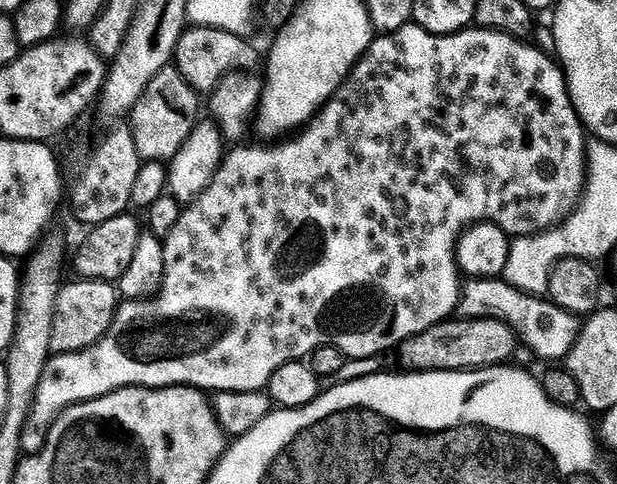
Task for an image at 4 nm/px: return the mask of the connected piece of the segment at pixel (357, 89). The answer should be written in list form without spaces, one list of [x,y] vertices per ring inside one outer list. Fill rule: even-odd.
[[[408,24],[408,25],[405,25],[405,26],[402,26],[402,28],[400,28],[400,29],[399,29],[399,31],[398,31],[398,33],[396,33],[396,34],[393,34],[393,35],[390,35],[390,36],[379,36],[379,37],[376,37],[376,38],[375,38],[375,39],[374,39],[374,41],[372,41],[372,43],[371,43],[371,46],[370,46],[370,48],[368,48],[368,50],[367,50],[367,52],[366,52],[366,54],[364,54],[364,55],[363,55],[363,57],[362,57],[362,58],[360,58],[360,59],[359,59],[359,62],[358,62],[358,64],[357,64],[357,65],[356,65],[356,66],[355,66],[355,67],[354,67],[354,68],[352,68],[352,70],[351,70],[351,72],[350,72],[350,74],[348,74],[348,76],[347,76],[347,78],[346,78],[346,80],[344,80],[344,81],[343,81],[343,83],[341,83],[341,85],[340,85],[340,86],[339,86],[339,91],[338,91],[338,92],[337,92],[337,93],[335,93],[335,94],[334,94],[334,96],[332,96],[332,97],[331,97],[331,98],[330,98],[330,99],[329,99],[329,101],[327,101],[327,102],[326,102],[326,104],[325,104],[325,105],[324,105],[324,106],[323,106],[323,109],[322,109],[322,110],[320,110],[320,111],[319,111],[319,113],[318,113],[318,115],[317,115],[317,116],[316,116],[316,117],[314,117],[314,118],[312,118],[312,119],[311,119],[311,121],[310,121],[310,123],[309,123],[309,124],[308,124],[308,125],[306,125],[306,126],[304,126],[304,127],[302,127],[302,129],[300,129],[300,130],[299,130],[299,131],[298,131],[298,133],[296,133],[296,134],[295,134],[295,135],[294,135],[294,136],[291,136],[291,137],[288,137],[288,138],[287,138],[287,139],[286,139],[286,141],[284,141],[284,142],[283,142],[283,143],[282,143],[282,144],[259,144],[259,145],[263,145],[263,146],[255,146],[255,147],[253,147],[253,148],[252,148],[252,150],[239,150],[239,149],[243,149],[243,148],[235,148],[235,149],[232,149],[232,150],[235,150],[235,151],[233,151],[233,152],[232,152],[232,154],[231,154],[231,151],[230,151],[230,153],[228,153],[228,154],[227,154],[227,155],[226,155],[226,157],[224,157],[224,159],[223,159],[223,162],[222,162],[222,163],[221,163],[221,164],[220,164],[220,168],[219,168],[219,170],[218,170],[218,171],[217,171],[217,172],[216,172],[216,175],[215,175],[215,176],[213,176],[213,180],[212,180],[212,183],[211,183],[211,184],[209,184],[209,186],[208,186],[208,187],[207,187],[207,188],[205,188],[205,190],[204,190],[204,192],[203,192],[203,194],[202,194],[202,195],[200,195],[200,197],[199,197],[199,198],[198,198],[198,199],[196,199],[196,201],[195,201],[195,202],[192,202],[192,204],[190,204],[190,205],[188,205],[188,206],[187,206],[187,207],[186,207],[186,209],[184,209],[184,210],[183,210],[183,211],[182,211],[182,214],[181,214],[181,215],[180,215],[180,217],[179,217],[179,219],[178,219],[178,220],[177,220],[177,222],[176,222],[176,223],[175,223],[175,224],[174,224],[174,226],[173,226],[173,228],[172,228],[172,232],[173,232],[173,233],[174,233],[174,235],[175,235],[175,237],[176,237],[176,238],[177,238],[177,239],[178,239],[178,240],[182,240],[182,239],[185,239],[185,238],[189,238],[189,237],[195,237],[195,238],[201,238],[201,237],[202,237],[202,236],[203,236],[203,235],[205,235],[205,234],[235,234],[235,259],[233,259],[233,260],[229,260],[229,259],[227,259],[227,254],[223,254],[223,258],[215,258],[215,254],[211,254],[211,258],[199,258],[199,270],[195,270],[195,266],[191,266],[191,282],[187,282],[187,286],[199,286],[199,290],[191,290],[191,298],[187,298],[187,294],[179,294],[179,290],[175,290],[175,282],[179,282],[179,278],[163,278],[163,283],[162,283],[162,289],[161,289],[161,290],[159,290],[159,292],[158,292],[158,294],[157,294],[157,297],[156,297],[156,298],[155,298],[155,299],[154,299],[154,301],[149,301],[149,300],[144,300],[144,301],[128,301],[128,302],[127,302],[127,303],[126,303],[126,306],[127,306],[127,311],[125,311],[125,312],[124,312],[124,314],[123,314],[123,311],[122,311],[122,312],[119,312],[119,313],[116,313],[116,315],[115,315],[115,320],[114,320],[114,322],[112,322],[112,324],[111,324],[111,328],[110,328],[110,330],[108,330],[108,331],[107,331],[107,333],[106,333],[106,334],[104,334],[104,335],[103,335],[103,337],[102,337],[102,338],[100,338],[100,340],[99,340],[99,342],[98,342],[98,343],[97,343],[97,345],[95,345],[95,346],[90,346],[90,348],[89,348],[89,349],[88,349],[88,350],[82,350],[82,351],[81,351],[81,352],[79,352],[79,353],[77,353],[77,354],[55,354],[55,355],[54,355],[54,356],[52,356],[52,357],[50,357],[50,358],[48,358],[48,359],[47,359],[47,367],[46,367],[46,368],[45,368],[45,372],[44,372],[44,373],[43,373],[43,375],[42,375],[42,376],[41,376],[41,380],[40,380],[40,381],[39,381],[39,386],[38,386],[38,388],[36,388],[36,390],[35,390],[35,400],[34,400],[34,402],[32,402],[32,403],[31,403],[31,413],[30,413],[30,414],[29,414],[29,415],[28,415],[28,417],[27,417],[27,425],[26,425],[26,429],[25,429],[25,433],[24,433],[24,436],[23,436],[23,441],[22,441],[22,449],[23,449],[23,450],[24,450],[24,451],[26,451],[26,453],[27,453],[27,454],[28,454],[28,455],[32,455],[32,454],[38,454],[38,453],[39,453],[39,449],[40,449],[40,448],[42,448],[42,446],[43,446],[43,439],[44,439],[44,437],[45,437],[45,435],[46,435],[46,433],[47,433],[47,431],[48,431],[48,430],[50,430],[50,428],[51,428],[51,425],[53,425],[53,423],[55,423],[55,422],[56,422],[56,420],[58,420],[58,419],[59,419],[59,417],[60,417],[60,416],[61,416],[61,415],[62,415],[62,414],[64,414],[64,413],[65,413],[65,412],[66,412],[66,411],[67,411],[67,410],[68,410],[68,409],[69,409],[69,407],[71,407],[71,406],[76,406],[76,405],[77,405],[77,404],[81,404],[81,403],[82,403],[82,402],[89,402],[89,401],[95,401],[95,400],[97,400],[97,399],[98,399],[98,398],[104,398],[104,397],[106,397],[106,395],[107,395],[107,394],[112,394],[112,393],[114,393],[114,392],[115,392],[115,391],[119,391],[119,390],[126,390],[126,389],[128,389],[128,388],[146,388],[146,389],[149,389],[149,390],[165,390],[165,389],[168,389],[168,388],[170,388],[170,387],[173,387],[173,386],[182,386],[182,387],[184,387],[184,388],[194,388],[194,389],[196,389],[196,390],[198,390],[198,391],[200,391],[200,392],[208,392],[208,391],[207,391],[207,390],[213,390],[213,391],[212,391],[212,392],[225,392],[225,393],[253,393],[253,392],[255,392],[255,391],[262,391],[262,390],[263,390],[263,389],[264,389],[264,388],[265,388],[265,387],[267,387],[267,385],[268,385],[268,384],[269,384],[269,380],[270,380],[270,379],[271,379],[271,377],[272,377],[272,376],[273,376],[273,374],[274,374],[274,373],[275,373],[275,372],[277,372],[277,370],[278,370],[278,369],[279,369],[279,368],[281,368],[281,367],[282,367],[282,366],[285,366],[285,365],[287,365],[287,364],[289,364],[289,363],[290,363],[290,362],[301,362],[301,361],[304,361],[304,360],[307,360],[307,359],[310,359],[310,356],[311,356],[311,354],[312,354],[312,353],[313,353],[313,351],[314,351],[314,350],[321,350],[321,349],[323,349],[323,348],[325,348],[325,347],[326,347],[326,346],[331,346],[331,347],[333,347],[333,349],[334,349],[334,350],[340,350],[340,352],[341,352],[341,353],[342,353],[342,354],[344,354],[344,355],[345,355],[345,356],[346,356],[346,357],[347,357],[347,358],[348,358],[348,359],[351,359],[351,358],[375,358],[375,357],[377,357],[377,356],[378,356],[378,354],[383,354],[383,353],[385,353],[385,352],[386,352],[386,350],[391,350],[391,349],[392,349],[392,350],[391,350],[391,351],[394,351],[394,350],[395,350],[395,349],[396,349],[396,348],[398,348],[398,347],[400,347],[400,346],[402,346],[402,345],[403,345],[403,343],[405,343],[405,342],[407,342],[407,341],[409,341],[409,340],[410,340],[410,338],[415,338],[415,337],[417,337],[417,336],[418,336],[418,335],[419,335],[419,334],[423,334],[423,333],[425,333],[425,332],[426,332],[426,331],[427,331],[427,330],[431,330],[431,329],[433,329],[433,328],[434,328],[434,326],[438,326],[438,325],[440,325],[440,324],[443,324],[443,323],[446,323],[446,322],[447,322],[447,321],[448,321],[448,319],[450,319],[450,318],[451,318],[451,317],[449,317],[449,316],[450,316],[450,314],[451,314],[451,313],[453,313],[453,312],[454,312],[454,314],[455,314],[455,313],[456,313],[456,311],[458,311],[458,310],[459,310],[459,309],[460,309],[460,297],[461,297],[461,273],[460,273],[460,271],[459,271],[459,269],[458,269],[458,268],[457,268],[457,266],[456,266],[456,246],[457,246],[457,245],[458,245],[458,243],[459,243],[459,239],[460,239],[460,238],[461,238],[461,237],[462,237],[462,235],[463,235],[463,233],[464,233],[464,231],[465,231],[465,230],[467,230],[467,229],[468,229],[468,228],[470,228],[470,227],[475,227],[475,226],[477,226],[477,225],[478,225],[478,224],[479,224],[479,223],[490,223],[490,224],[491,224],[491,225],[493,225],[493,226],[497,226],[497,227],[499,227],[499,228],[500,228],[500,229],[502,229],[502,230],[503,230],[503,231],[504,231],[504,233],[505,233],[505,234],[506,234],[506,235],[508,235],[508,236],[530,236],[530,235],[533,235],[533,234],[537,234],[537,233],[540,233],[540,232],[546,232],[546,231],[548,231],[548,230],[550,230],[550,229],[552,229],[552,228],[554,228],[554,227],[556,227],[556,226],[558,226],[558,225],[559,225],[559,223],[560,223],[560,222],[562,222],[562,221],[563,221],[563,219],[564,219],[564,218],[566,218],[566,217],[567,217],[567,215],[568,215],[568,214],[570,214],[570,213],[571,213],[571,211],[572,211],[572,210],[574,210],[574,209],[575,209],[575,207],[576,207],[576,206],[578,206],[578,205],[579,205],[579,203],[580,203],[580,201],[581,201],[581,199],[582,199],[582,196],[583,196],[583,187],[584,187],[584,185],[585,185],[585,137],[584,137],[584,138],[583,138],[583,134],[584,134],[584,135],[585,135],[585,127],[584,127],[584,125],[583,125],[583,123],[582,123],[582,122],[580,122],[580,121],[579,121],[579,114],[578,114],[578,112],[577,112],[577,111],[576,111],[576,110],[575,110],[575,108],[574,108],[574,106],[572,106],[572,104],[571,104],[571,96],[570,96],[570,94],[568,94],[568,93],[567,93],[567,80],[566,80],[566,78],[564,78],[564,77],[563,77],[563,72],[562,72],[562,69],[560,69],[560,67],[559,67],[559,66],[558,66],[558,65],[557,65],[557,62],[556,62],[556,59],[555,59],[555,58],[554,58],[554,57],[551,57],[551,58],[546,58],[546,56],[545,56],[545,55],[543,55],[543,54],[542,54],[542,52],[541,52],[541,51],[539,51],[539,50],[534,50],[534,48],[533,48],[533,47],[531,47],[531,46],[527,46],[527,45],[531,45],[531,44],[524,44],[524,43],[523,43],[523,42],[522,42],[522,41],[519,41],[519,40],[516,40],[516,39],[514,39],[514,38],[510,38],[510,37],[508,37],[508,36],[507,36],[507,35],[500,35],[500,34],[496,34],[496,33],[495,33],[495,32],[494,32],[494,31],[492,31],[492,30],[485,30],[485,29],[482,29],[482,28],[464,28],[464,29],[462,29],[462,30],[460,30],[460,31],[458,31],[458,32],[451,32],[451,33],[448,33],[448,34],[447,34],[447,35],[446,35],[446,36],[436,36],[436,35],[433,35],[433,34],[430,34],[430,33],[429,33],[429,31],[427,31],[427,30],[424,30],[424,29],[423,29],[423,27],[421,27],[421,26],[417,26],[417,25],[414,25],[414,24]],[[311,170],[315,170],[315,202],[311,202],[311,194],[307,194],[307,190],[311,190]]]

